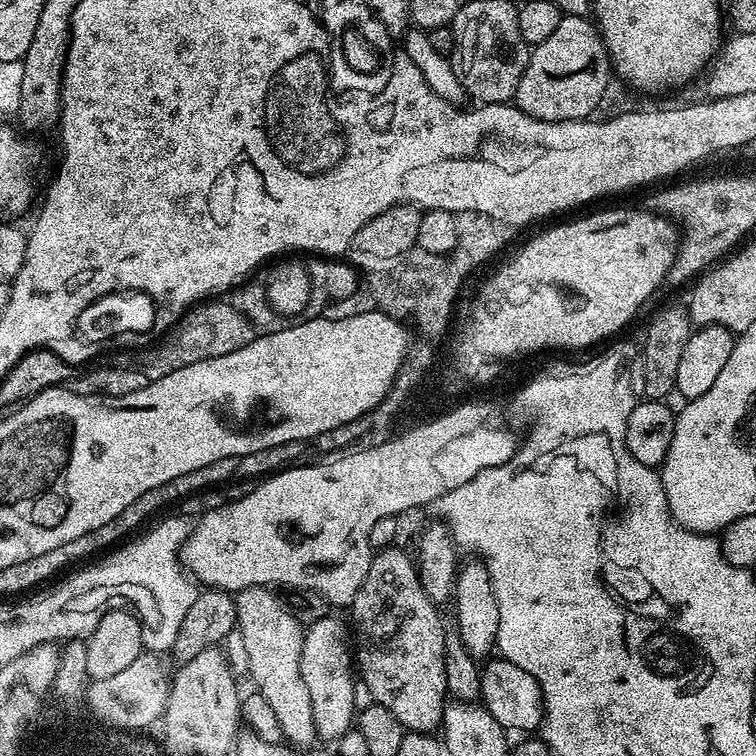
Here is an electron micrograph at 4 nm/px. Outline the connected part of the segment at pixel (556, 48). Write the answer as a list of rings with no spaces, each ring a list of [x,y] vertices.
[[[567,14],[561,15],[558,22],[558,30],[554,30],[554,34],[550,34],[550,38],[546,38],[546,42],[535,45],[531,49],[528,65],[522,74],[522,82],[518,82],[518,90],[514,97],[515,107],[521,108],[526,114],[530,114],[539,120],[546,122],[570,122],[571,120],[587,120],[593,115],[592,112],[600,104],[600,99],[604,96],[604,91],[608,88],[608,72],[610,76],[610,61],[608,58],[608,51],[604,45],[604,40],[600,36],[600,29],[596,27],[595,23],[588,16],[569,16]]]

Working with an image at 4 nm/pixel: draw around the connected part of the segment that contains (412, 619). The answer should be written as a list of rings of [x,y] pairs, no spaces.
[[[389,546],[379,549],[379,551],[373,555],[372,561],[370,562],[370,570],[366,574],[366,578],[362,582],[358,594],[353,598],[350,605],[350,611],[352,611],[352,618],[350,617],[350,620],[354,625],[354,656],[358,661],[358,676],[362,681],[363,687],[364,684],[368,687],[368,692],[372,695],[371,699],[377,704],[386,706],[386,710],[390,710],[390,712],[394,714],[394,718],[398,718],[398,722],[402,722],[404,729],[409,732],[435,733],[444,723],[444,710],[446,701],[449,699],[448,682],[446,678],[446,658],[444,657],[444,647],[446,646],[444,633],[446,631],[446,625],[444,625],[443,618],[440,617],[441,609],[428,597],[426,590],[422,586],[420,573],[417,565],[414,563],[413,557],[411,560],[402,549],[396,547],[397,546]]]

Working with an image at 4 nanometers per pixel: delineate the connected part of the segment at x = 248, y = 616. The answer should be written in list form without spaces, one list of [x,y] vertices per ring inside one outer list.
[[[254,584],[249,588],[241,588],[235,593],[236,623],[238,635],[244,643],[244,656],[248,659],[248,672],[252,675],[255,691],[270,702],[270,708],[274,710],[279,731],[284,731],[283,739],[289,745],[312,744],[318,740],[316,733],[314,714],[311,713],[310,691],[306,688],[306,681],[302,674],[302,650],[305,636],[305,625],[300,625],[300,620],[294,613],[288,612],[288,608],[275,596],[273,589],[268,586]]]

